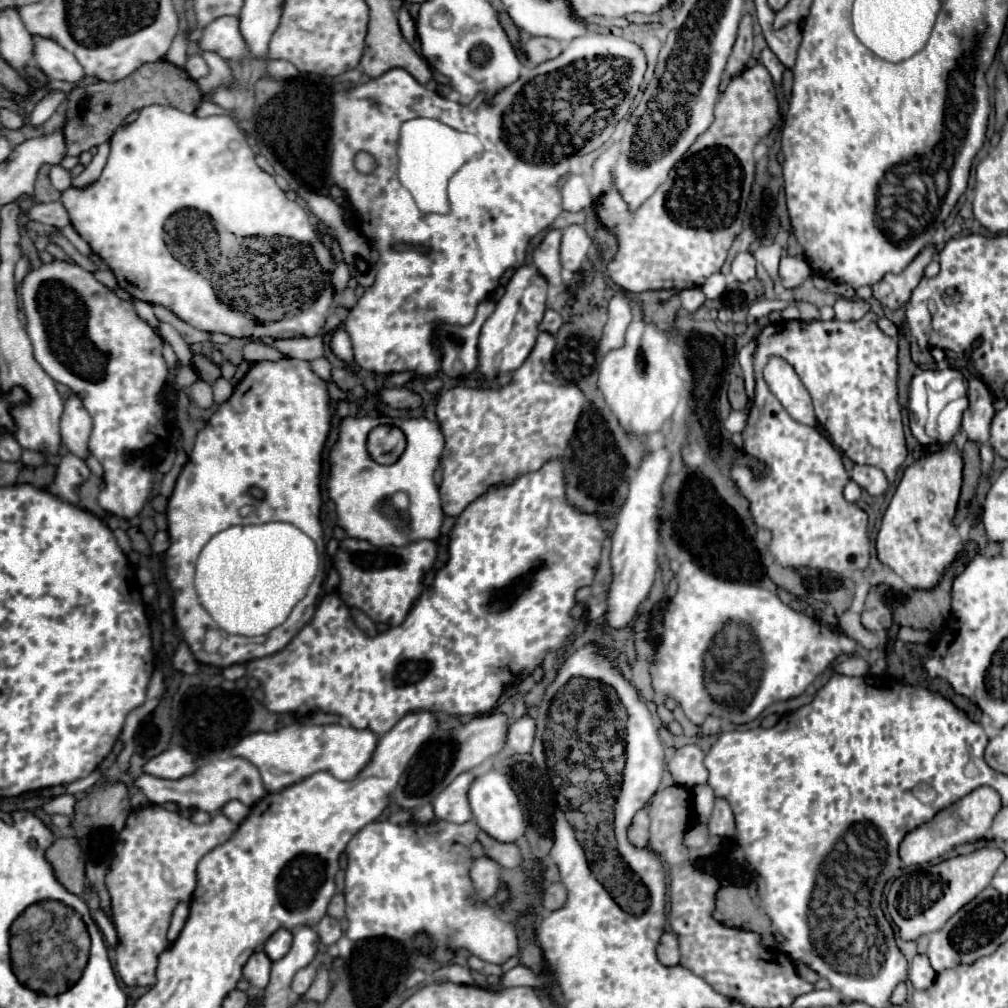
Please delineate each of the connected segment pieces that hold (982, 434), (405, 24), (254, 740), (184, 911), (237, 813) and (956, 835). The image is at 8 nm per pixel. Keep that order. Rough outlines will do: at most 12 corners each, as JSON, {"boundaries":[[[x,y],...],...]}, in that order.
{"boundaries":[[[979,378],[969,380],[969,408],[961,432],[985,444],[995,414],[993,396]],[[407,8],[399,12],[399,26],[409,44],[415,42],[415,22]],[[296,721],[233,754],[277,792],[321,770],[353,780],[379,736]],[[179,902],[171,916],[169,942],[177,938],[189,916],[189,904]],[[227,802],[225,816],[239,824],[247,816],[247,806],[241,802]],[[979,786],[909,832],[899,856],[925,864],[985,836],[1001,810]]]}

